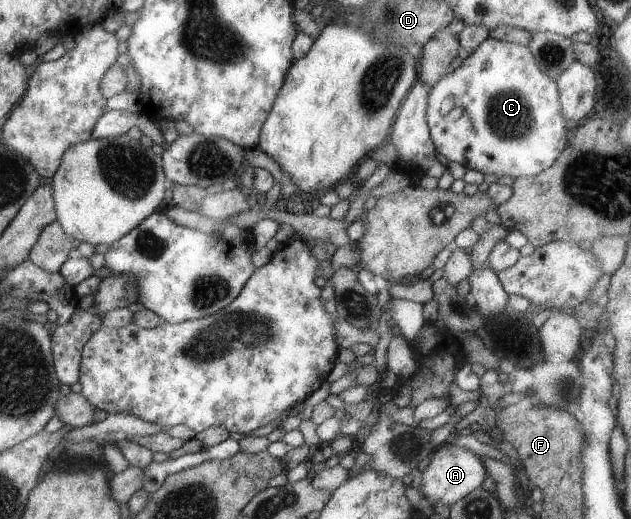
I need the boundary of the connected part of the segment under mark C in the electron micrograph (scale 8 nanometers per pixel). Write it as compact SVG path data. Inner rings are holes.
M488 38L462 64L438 78L428 90L426 120L436 151L466 169L483 175L494 174L498 179L511 176L516 180L534 177L556 162L566 148L568 128L562 110L557 82L538 68L527 46Z

